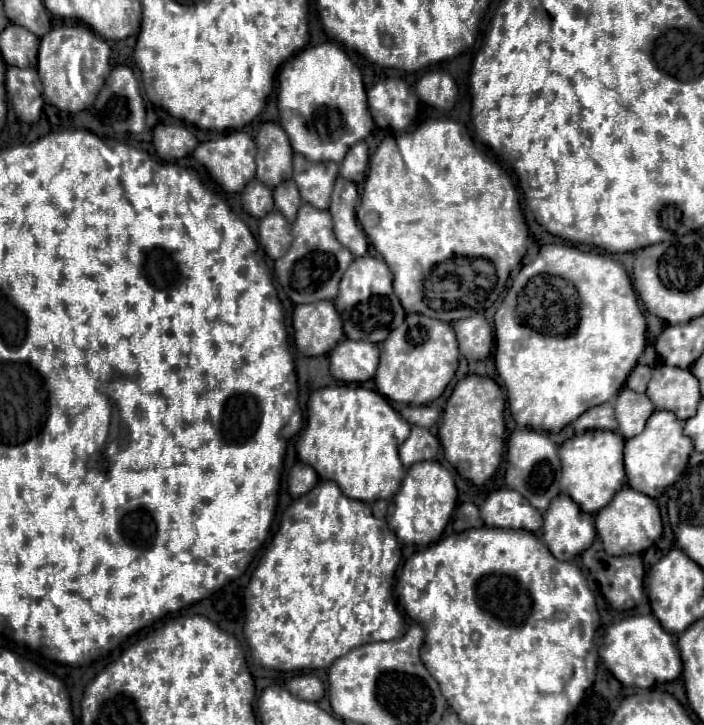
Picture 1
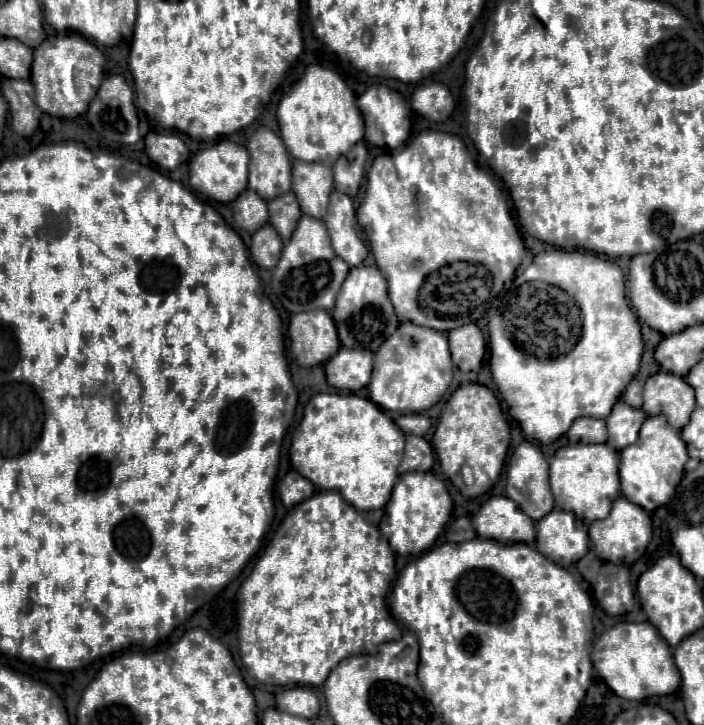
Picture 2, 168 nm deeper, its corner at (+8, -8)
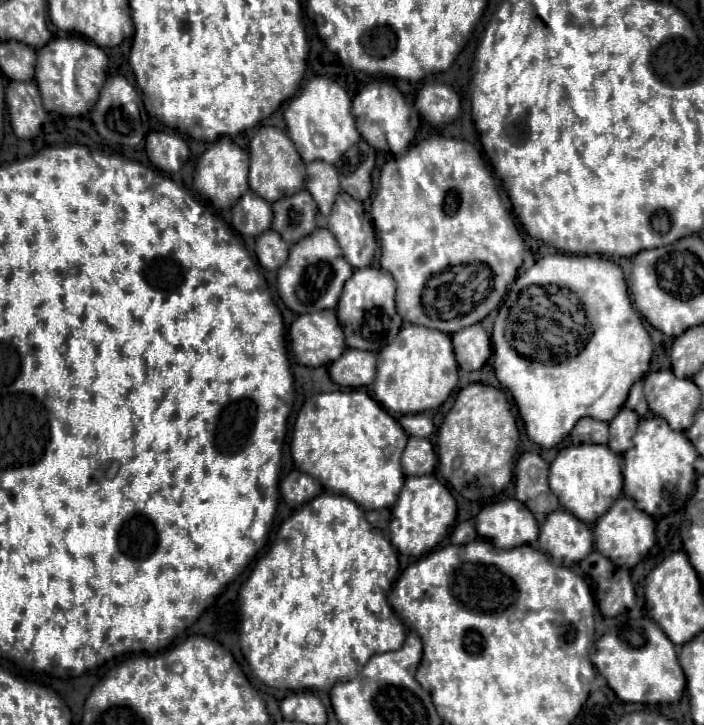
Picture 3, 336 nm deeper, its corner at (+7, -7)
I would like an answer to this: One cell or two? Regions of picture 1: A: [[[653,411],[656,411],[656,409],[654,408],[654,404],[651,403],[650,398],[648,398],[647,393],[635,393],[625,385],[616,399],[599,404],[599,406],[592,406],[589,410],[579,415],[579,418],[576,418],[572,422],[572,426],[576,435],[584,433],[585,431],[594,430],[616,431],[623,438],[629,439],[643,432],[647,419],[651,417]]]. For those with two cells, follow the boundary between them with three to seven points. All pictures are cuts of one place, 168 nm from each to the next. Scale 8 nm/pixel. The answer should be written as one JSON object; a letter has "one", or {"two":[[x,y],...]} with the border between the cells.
{"A":{"two":[[613,401],[614,417],[617,423],[616,431]]}}

